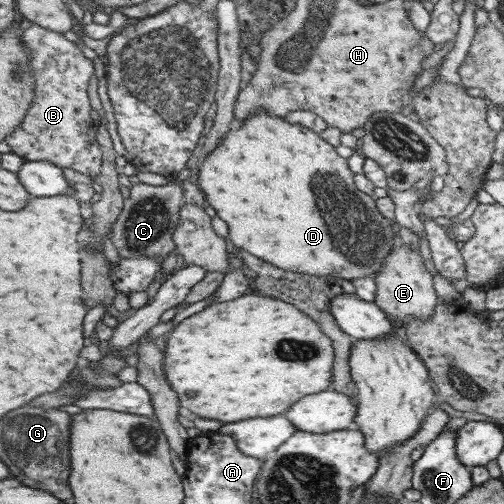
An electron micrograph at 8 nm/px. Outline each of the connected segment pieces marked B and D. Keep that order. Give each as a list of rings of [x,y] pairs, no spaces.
[[[32,24],[23,30],[20,40],[24,41],[24,46],[33,56],[33,78],[37,80],[36,98],[33,99],[24,122],[8,136],[6,141],[12,150],[26,161],[49,161],[61,168],[72,168],[80,173],[96,176],[97,179],[102,173],[104,151],[99,148],[98,125],[91,116],[93,106],[87,92],[91,76],[95,74],[93,62],[85,58],[79,44],[67,40],[62,32],[52,31],[37,24]]]
[[[261,110],[253,116],[249,116],[249,120],[245,120],[243,124],[234,127],[225,134],[225,144],[221,148],[217,148],[217,152],[213,152],[213,156],[209,156],[209,160],[205,158],[201,160],[199,166],[199,174],[195,177],[195,183],[202,191],[206,204],[210,205],[219,216],[228,225],[228,236],[230,240],[241,249],[253,253],[257,258],[269,262],[269,264],[277,265],[277,268],[289,270],[291,272],[305,272],[311,276],[333,276],[341,278],[343,282],[349,283],[355,278],[363,278],[368,276],[373,278],[379,270],[381,264],[389,252],[400,244],[400,239],[396,235],[396,227],[389,219],[386,219],[376,209],[374,196],[356,190],[354,184],[354,174],[347,167],[346,158],[342,158],[334,151],[334,146],[330,145],[317,133],[311,132],[309,128],[301,126],[301,124],[289,124],[285,117],[271,116],[269,112]]]

